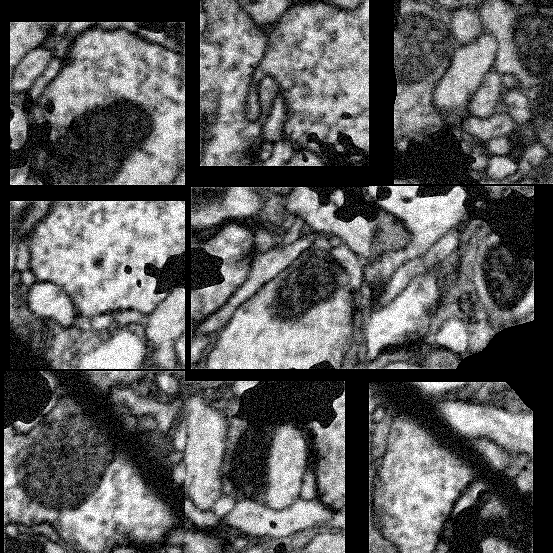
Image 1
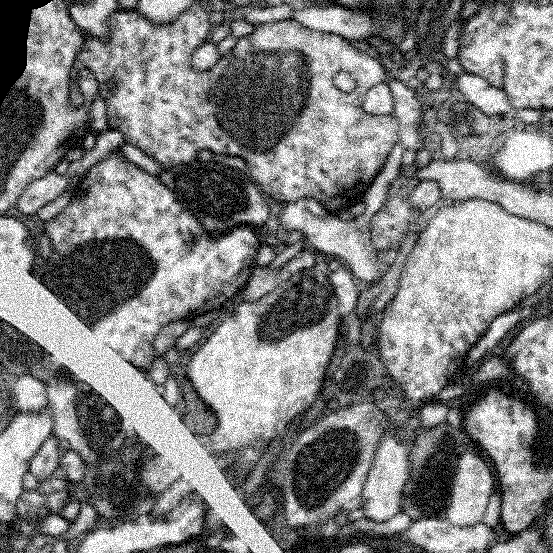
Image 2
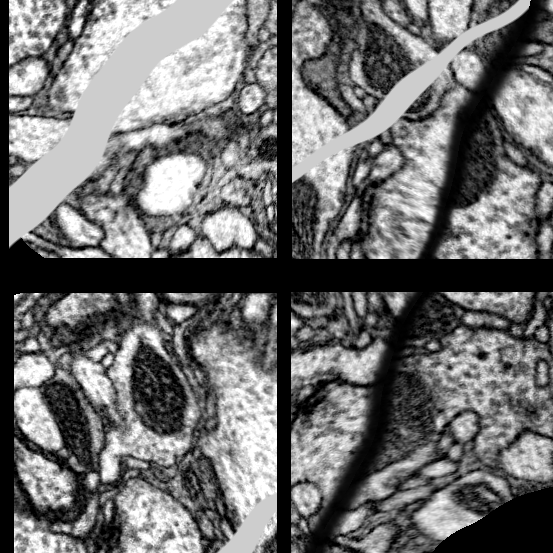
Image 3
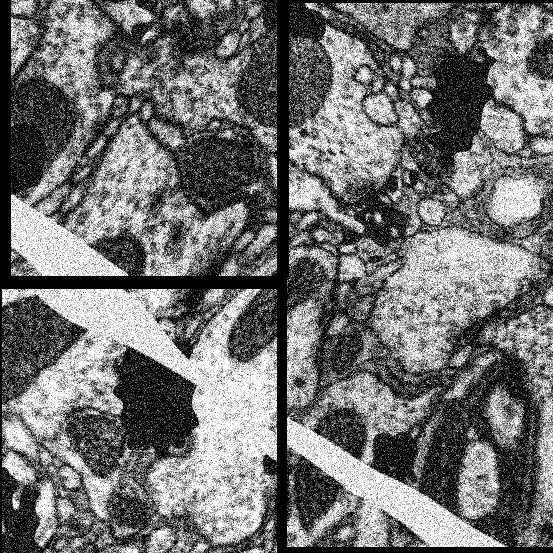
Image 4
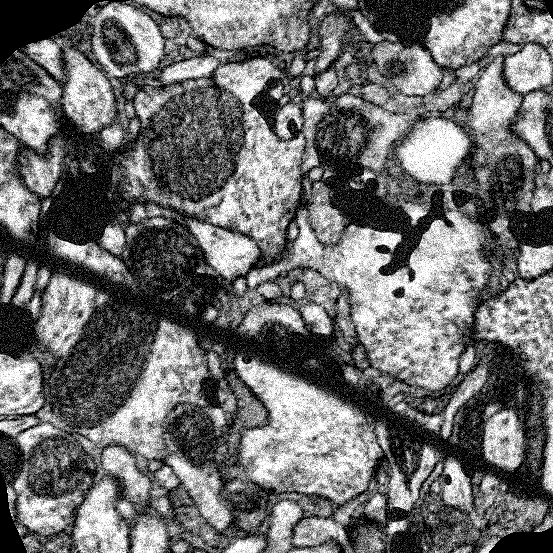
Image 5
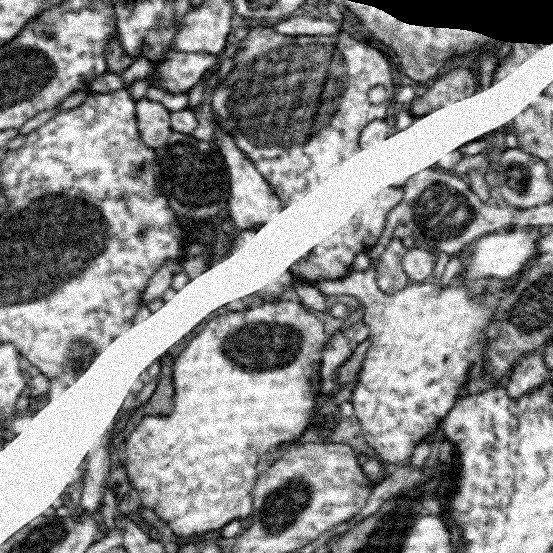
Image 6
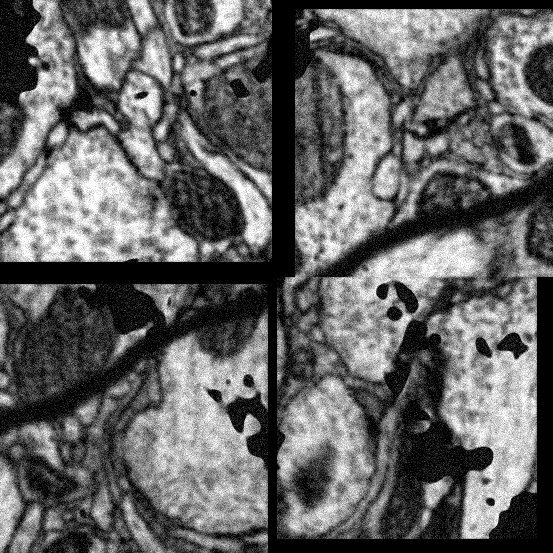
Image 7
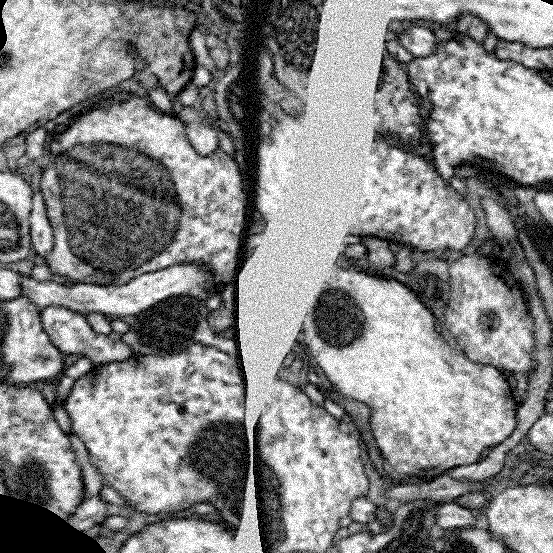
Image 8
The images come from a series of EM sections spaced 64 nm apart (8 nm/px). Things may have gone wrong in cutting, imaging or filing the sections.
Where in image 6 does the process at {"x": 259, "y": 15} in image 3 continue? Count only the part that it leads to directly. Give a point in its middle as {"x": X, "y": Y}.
{"x": 349, "y": 372}

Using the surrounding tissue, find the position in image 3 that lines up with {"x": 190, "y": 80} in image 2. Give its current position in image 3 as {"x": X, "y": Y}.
{"x": 468, "y": 406}

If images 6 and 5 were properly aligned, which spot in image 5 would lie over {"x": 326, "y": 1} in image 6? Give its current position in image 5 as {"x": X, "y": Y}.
{"x": 186, "y": 43}

